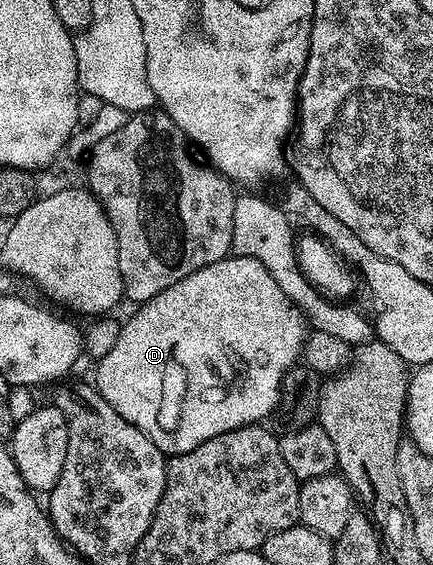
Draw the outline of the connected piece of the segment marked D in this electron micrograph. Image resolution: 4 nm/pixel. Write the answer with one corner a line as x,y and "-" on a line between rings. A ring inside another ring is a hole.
235,254
212,265
204,265
204,269
196,269
196,273
188,273
188,277
176,281
176,285
168,285
164,293
156,293
156,297
141,304
135,311
138,312
130,320
122,323
120,337
116,337
116,345
112,345
112,349
104,353
102,359
97,360
98,372
95,373
94,379
92,378
92,383
97,387
100,397
104,397
104,401
108,401
108,405
112,405
112,409
116,409
120,417
124,417
124,421
136,425
136,429
140,429
140,433
147,435
167,457
188,453
196,449
196,445
204,445
204,441
212,441
212,437
220,437
220,433
228,433
232,429
240,429
253,423
261,424
269,420
278,408
284,377
289,373
290,368
303,358
303,347
308,334
305,315
291,299
284,297
284,289
276,285
272,273
268,273
268,269
260,265
260,261
250,256

